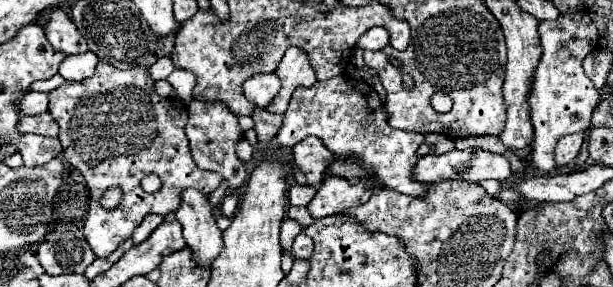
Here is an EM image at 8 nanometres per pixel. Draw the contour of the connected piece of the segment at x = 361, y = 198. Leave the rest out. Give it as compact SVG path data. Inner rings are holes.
M329 176L323 180L311 204L307 204L309 214L319 220L325 216L343 214L353 206L359 206L371 198L371 190L365 190L365 182L351 186L347 180L339 176Z

